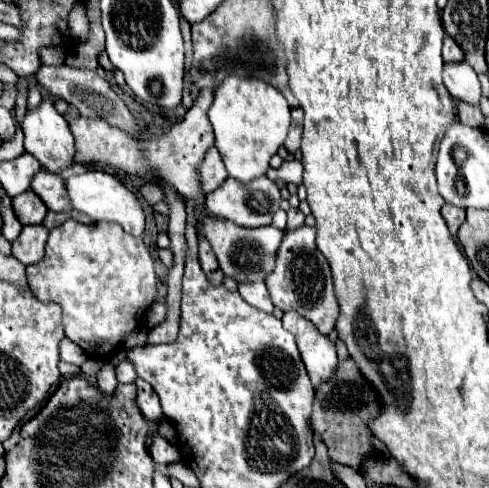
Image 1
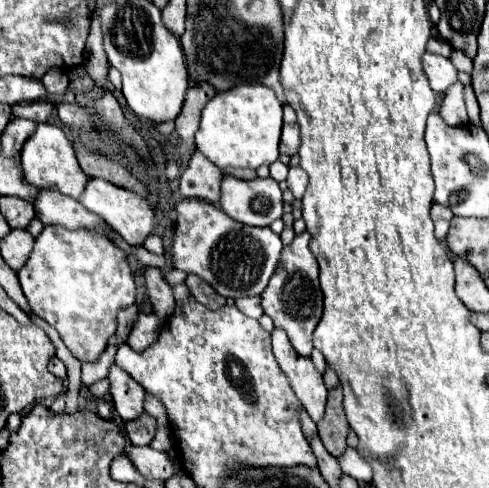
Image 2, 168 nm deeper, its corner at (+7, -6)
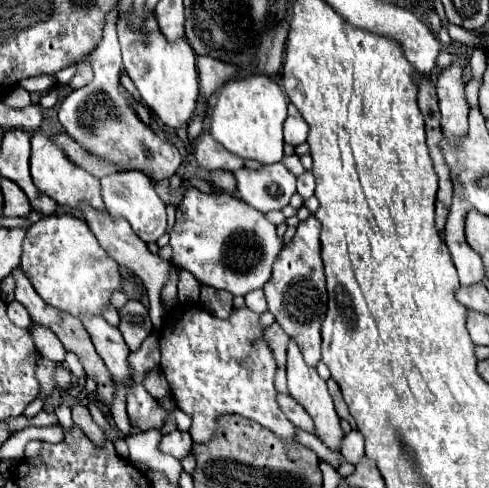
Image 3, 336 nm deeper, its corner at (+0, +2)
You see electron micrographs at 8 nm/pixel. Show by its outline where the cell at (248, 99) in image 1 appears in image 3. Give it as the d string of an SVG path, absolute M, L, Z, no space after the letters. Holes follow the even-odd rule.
M247 76L229 80L211 110L209 132L229 152L273 164L283 158L283 122L287 118L287 94L269 76Z

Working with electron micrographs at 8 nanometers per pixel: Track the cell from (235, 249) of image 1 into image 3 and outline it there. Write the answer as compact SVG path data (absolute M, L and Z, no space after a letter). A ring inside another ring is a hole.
M189 188L177 206L176 222L169 236L174 266L191 272L201 284L227 290L233 296L245 296L251 290L263 288L283 248L275 224L259 210L231 194L205 194L195 188Z

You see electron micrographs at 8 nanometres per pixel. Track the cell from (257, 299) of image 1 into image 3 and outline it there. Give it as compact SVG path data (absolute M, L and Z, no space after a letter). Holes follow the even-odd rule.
M253 290L245 296L245 304L247 308L251 308L253 312L259 312L263 314L267 310L267 302L265 302L265 296L263 296L263 290Z

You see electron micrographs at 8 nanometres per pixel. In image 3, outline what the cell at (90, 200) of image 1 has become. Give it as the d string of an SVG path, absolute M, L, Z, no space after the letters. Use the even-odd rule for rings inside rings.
M131 170L131 172L115 172L105 178L101 178L101 192L103 192L103 202L105 208L111 216L121 216L125 218L133 232L143 240L143 242L157 242L159 236L165 234L167 230L167 212L165 212L165 202L157 196L153 182L143 176L143 172Z

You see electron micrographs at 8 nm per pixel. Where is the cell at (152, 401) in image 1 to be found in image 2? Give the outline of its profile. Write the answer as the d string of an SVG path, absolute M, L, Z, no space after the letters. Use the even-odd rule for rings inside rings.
M116 362L110 366L108 380L110 380L112 406L114 406L116 414L122 420L138 418L144 412L144 408L142 408L144 388L130 374L120 370L120 366Z

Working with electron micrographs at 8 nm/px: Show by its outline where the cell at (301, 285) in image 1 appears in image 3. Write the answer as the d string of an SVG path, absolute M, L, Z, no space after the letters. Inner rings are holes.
M309 216L297 226L295 238L283 246L281 256L273 264L273 276L265 284L265 298L269 312L281 324L281 328L297 342L305 362L317 366L321 360L321 322L327 312L327 288L321 262L321 224L315 216Z

